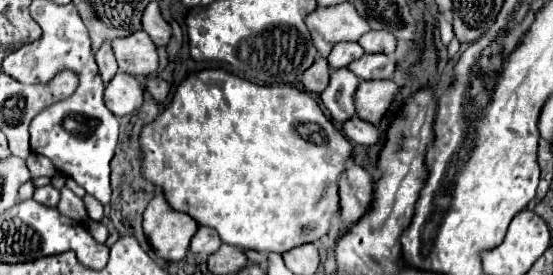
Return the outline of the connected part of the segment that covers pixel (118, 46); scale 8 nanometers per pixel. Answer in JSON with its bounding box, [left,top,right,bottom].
[113,30,157,76]

